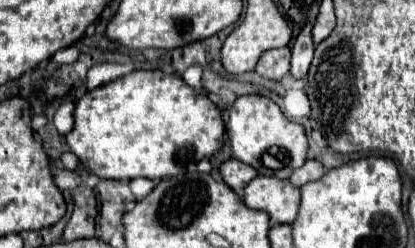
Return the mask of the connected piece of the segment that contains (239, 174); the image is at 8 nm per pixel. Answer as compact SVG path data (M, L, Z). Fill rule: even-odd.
M230 158L230 160L226 160L226 162L220 166L220 174L222 174L224 182L226 182L236 194L242 196L244 186L246 186L252 178L256 178L258 172L256 172L256 168L252 168L252 166L246 166L244 162L240 162L240 160L236 160L236 158Z

